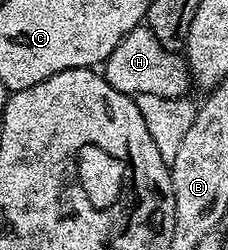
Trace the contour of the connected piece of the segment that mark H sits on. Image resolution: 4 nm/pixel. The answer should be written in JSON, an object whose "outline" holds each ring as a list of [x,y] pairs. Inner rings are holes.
{"outline":[[[142,23],[130,35],[110,51],[110,55],[102,63],[102,76],[118,91],[129,95],[158,95],[169,99],[180,99],[190,89],[190,74],[188,62],[175,49],[162,47],[154,35],[154,31],[148,29],[147,24]]]}

